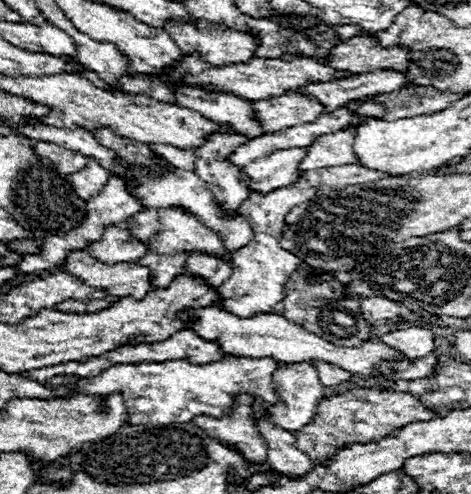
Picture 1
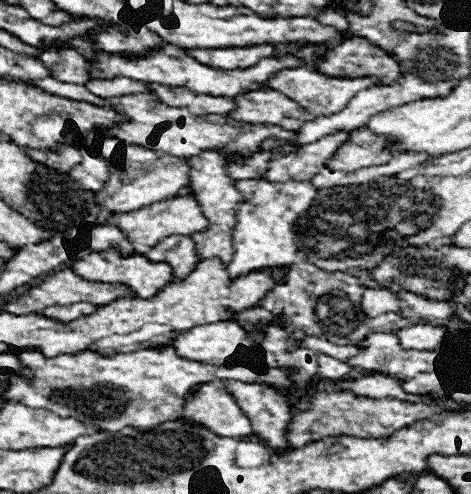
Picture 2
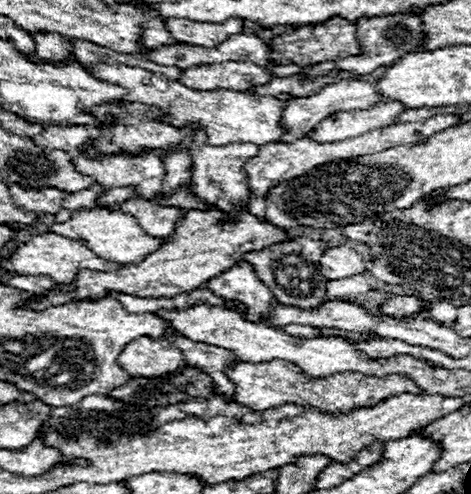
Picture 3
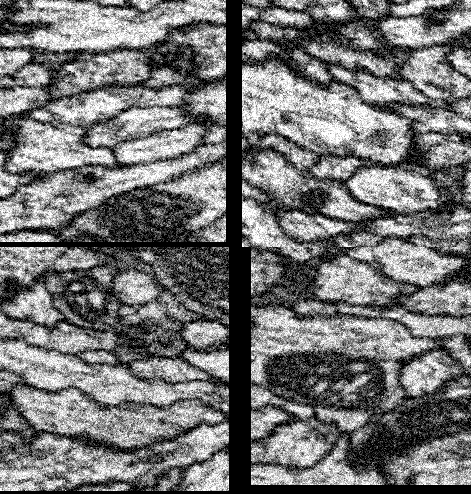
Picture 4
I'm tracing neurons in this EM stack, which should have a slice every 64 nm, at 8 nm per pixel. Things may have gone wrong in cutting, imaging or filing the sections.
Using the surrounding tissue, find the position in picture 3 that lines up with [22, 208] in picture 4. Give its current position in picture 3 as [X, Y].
[231, 182]

